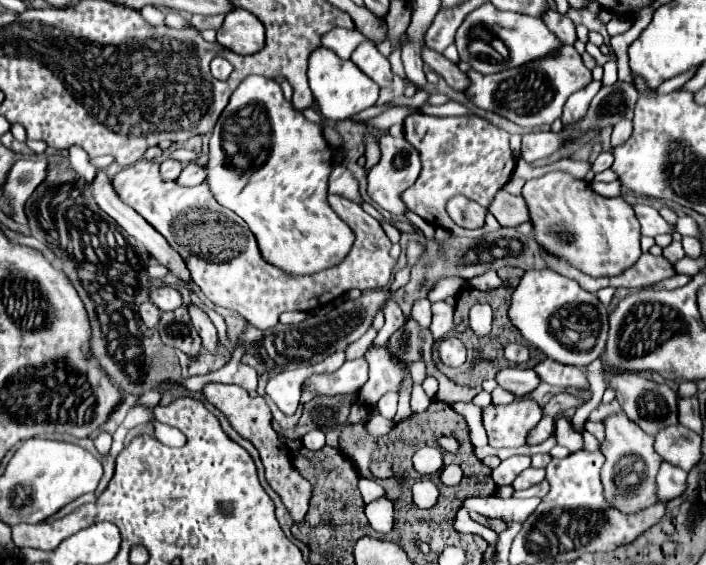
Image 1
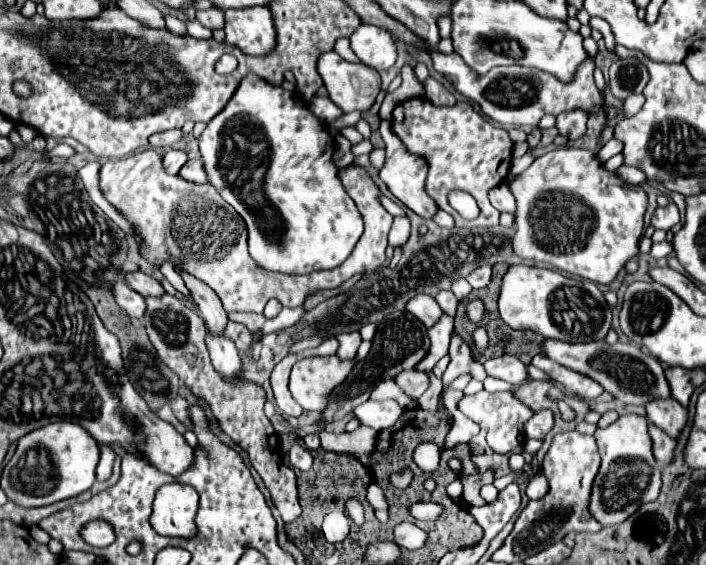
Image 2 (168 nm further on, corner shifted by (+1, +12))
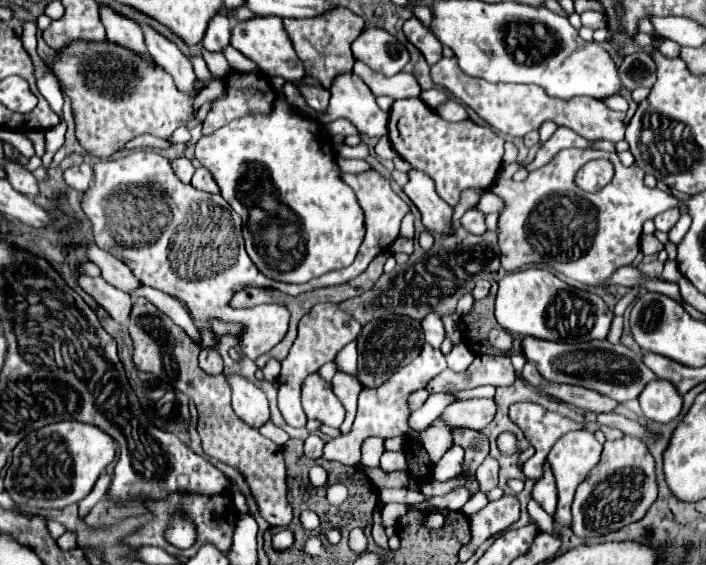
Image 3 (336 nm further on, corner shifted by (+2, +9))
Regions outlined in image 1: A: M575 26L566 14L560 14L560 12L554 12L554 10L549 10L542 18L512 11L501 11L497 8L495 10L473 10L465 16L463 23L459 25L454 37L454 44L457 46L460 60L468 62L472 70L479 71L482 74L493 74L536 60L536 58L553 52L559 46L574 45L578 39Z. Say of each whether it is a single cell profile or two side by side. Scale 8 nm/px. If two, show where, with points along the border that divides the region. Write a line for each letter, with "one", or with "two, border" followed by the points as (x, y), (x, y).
A: two, border (542, 18), (546, 27), (562, 44)

